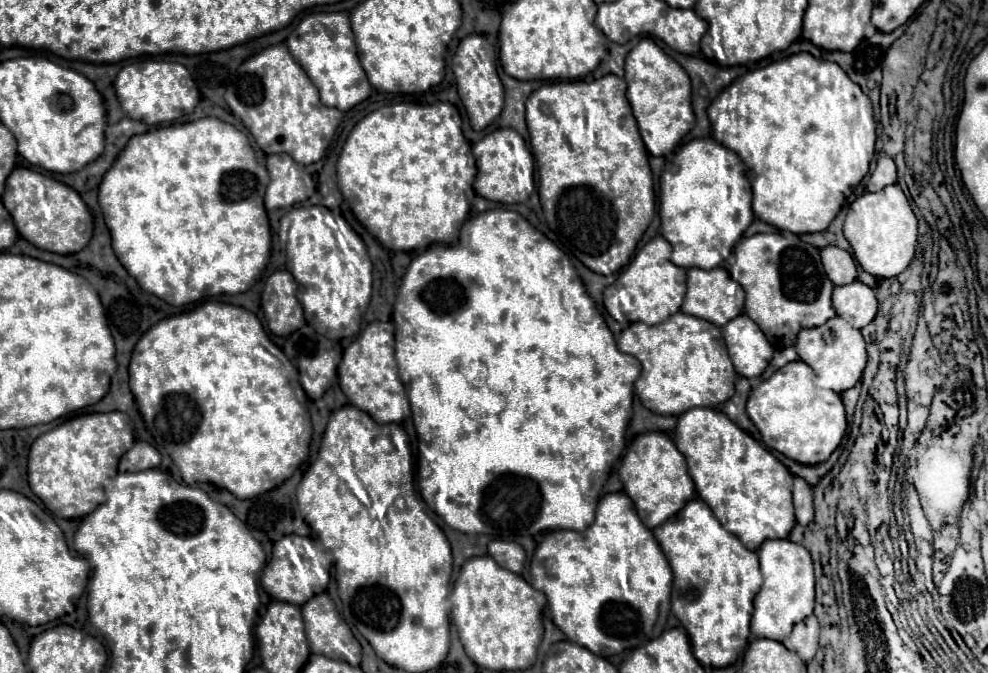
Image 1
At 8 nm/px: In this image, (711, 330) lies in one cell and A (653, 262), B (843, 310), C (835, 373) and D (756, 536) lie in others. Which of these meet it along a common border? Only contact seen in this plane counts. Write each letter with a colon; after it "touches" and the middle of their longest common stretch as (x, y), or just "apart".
A: touches (651, 324)
B: apart
C: apart
D: touches (699, 406)

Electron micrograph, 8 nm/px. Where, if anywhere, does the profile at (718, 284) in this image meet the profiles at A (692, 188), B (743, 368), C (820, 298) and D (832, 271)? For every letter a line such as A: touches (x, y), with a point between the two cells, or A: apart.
A: touches (704, 268)
B: touches (732, 318)
C: touches (741, 286)
D: apart

